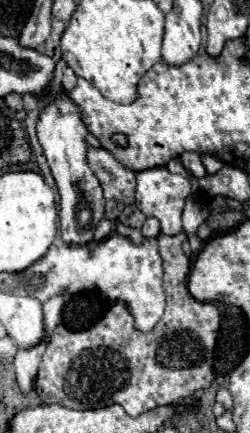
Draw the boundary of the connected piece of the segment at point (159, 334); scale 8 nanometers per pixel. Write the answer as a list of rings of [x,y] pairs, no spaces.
[[[184,232],[176,236],[158,236],[158,250],[164,266],[162,286],[166,294],[166,308],[164,316],[152,330],[136,330],[134,318],[124,302],[114,302],[110,310],[86,330],[68,330],[62,322],[54,328],[34,384],[34,390],[44,404],[60,404],[66,408],[84,410],[118,402],[130,416],[140,416],[142,412],[178,402],[196,390],[204,390],[214,384],[214,346],[220,328],[220,310],[212,302],[198,302],[188,292],[190,258],[182,252],[182,240],[186,240]]]

